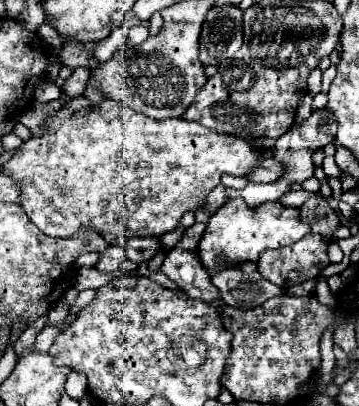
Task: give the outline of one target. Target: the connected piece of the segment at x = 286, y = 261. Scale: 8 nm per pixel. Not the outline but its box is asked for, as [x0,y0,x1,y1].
[258,234,330,286]

